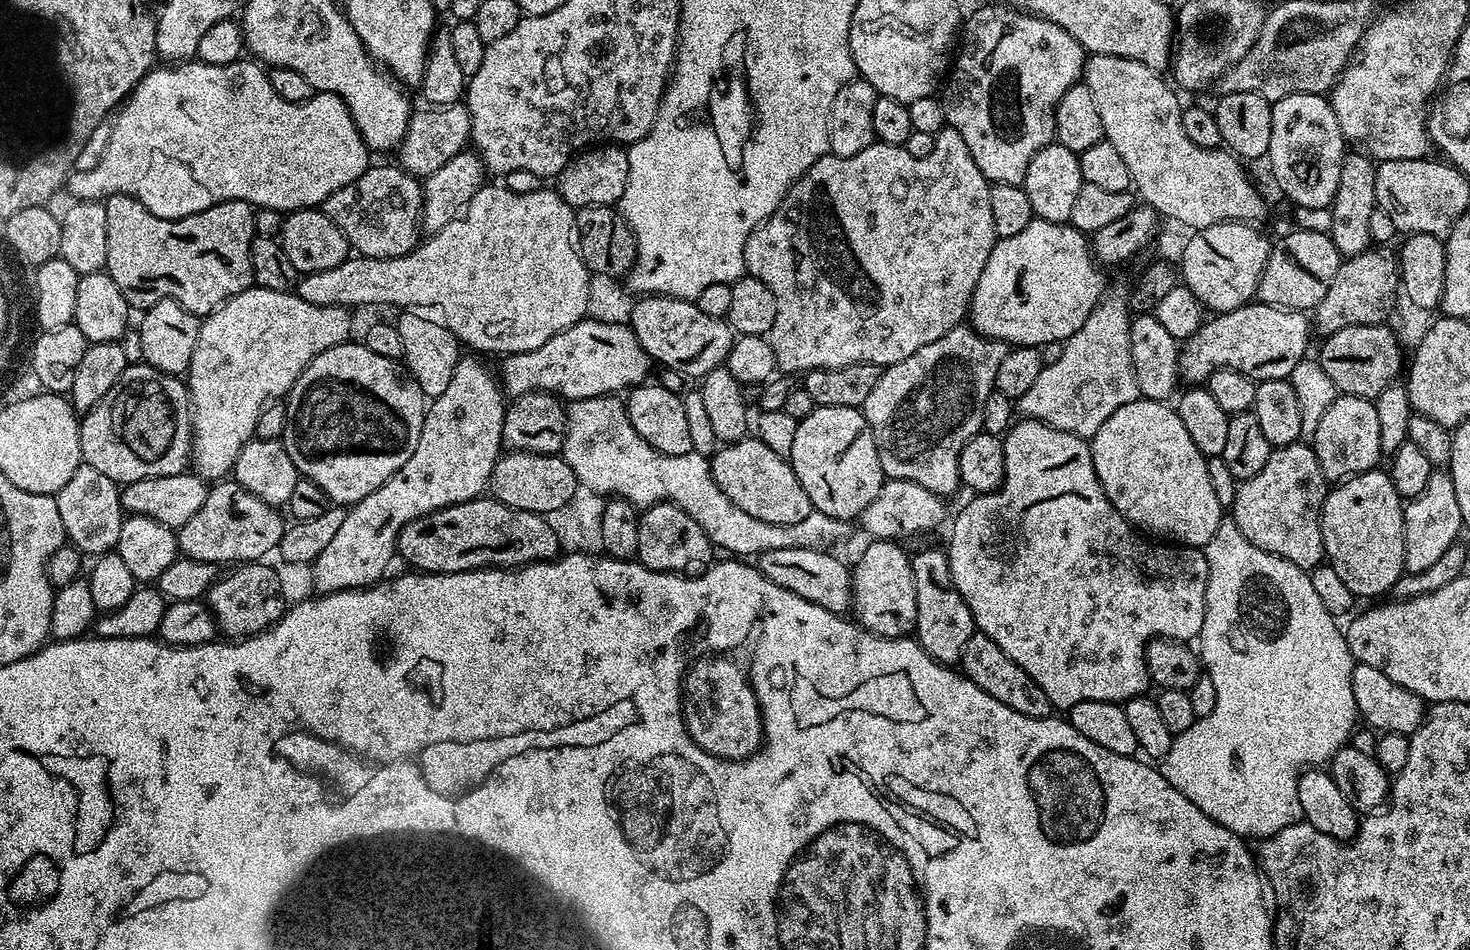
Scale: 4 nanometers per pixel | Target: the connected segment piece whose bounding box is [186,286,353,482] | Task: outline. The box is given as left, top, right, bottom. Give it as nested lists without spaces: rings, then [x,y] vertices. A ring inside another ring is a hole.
[[[250,287],[245,292],[234,294],[225,304],[208,313],[203,317],[200,333],[198,334],[198,346],[194,346],[194,358],[190,358],[190,366],[186,373],[186,383],[188,385],[188,398],[192,409],[192,446],[190,451],[190,468],[197,476],[201,476],[206,482],[219,482],[229,475],[236,467],[236,459],[244,443],[253,439],[256,435],[258,418],[262,410],[268,404],[275,404],[281,398],[287,397],[288,391],[294,386],[294,382],[306,370],[306,366],[318,354],[330,350],[336,344],[343,344],[349,339],[352,332],[353,313],[346,308],[338,306],[314,306],[306,302],[301,296],[297,296],[295,291],[279,292],[278,290],[266,290],[265,288]]]

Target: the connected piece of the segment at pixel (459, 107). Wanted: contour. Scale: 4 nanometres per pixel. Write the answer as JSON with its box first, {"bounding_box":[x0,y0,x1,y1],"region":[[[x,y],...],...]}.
{"bounding_box":[399,103,472,178],"region":[[[467,103],[438,104],[424,106],[424,109],[413,111],[406,126],[406,134],[400,139],[399,167],[411,176],[423,178],[434,174],[441,166],[446,166],[454,154],[465,151],[472,139],[472,119],[468,113]]]}

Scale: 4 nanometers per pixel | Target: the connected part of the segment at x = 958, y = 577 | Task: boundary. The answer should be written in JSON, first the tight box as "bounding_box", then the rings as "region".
{"bounding_box":[946,418,1208,710],"region":[[[1020,418],[1004,433],[1004,482],[994,492],[985,492],[971,497],[972,501],[952,520],[952,533],[948,536],[946,551],[954,586],[966,602],[972,615],[972,623],[986,638],[994,638],[1006,658],[1014,658],[1038,686],[1050,698],[1053,709],[1067,710],[1078,702],[1114,702],[1120,704],[1136,696],[1145,695],[1150,688],[1148,667],[1144,650],[1149,640],[1179,640],[1192,642],[1199,637],[1206,606],[1206,582],[1208,563],[1203,551],[1198,548],[1173,546],[1168,542],[1153,542],[1145,538],[1128,523],[1128,519],[1110,502],[1100,485],[1094,470],[1091,443],[1083,436],[1075,436],[1057,428],[1051,428],[1037,420]]]}

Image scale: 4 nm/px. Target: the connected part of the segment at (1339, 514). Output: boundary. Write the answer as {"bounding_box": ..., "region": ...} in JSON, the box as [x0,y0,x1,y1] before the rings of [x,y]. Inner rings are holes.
{"bounding_box":[1320,470,1404,597],"region":[[[1373,470],[1339,481],[1327,493],[1320,511],[1322,542],[1327,563],[1342,577],[1353,597],[1380,596],[1391,593],[1394,582],[1404,575],[1404,505],[1391,475],[1387,471]]]}

